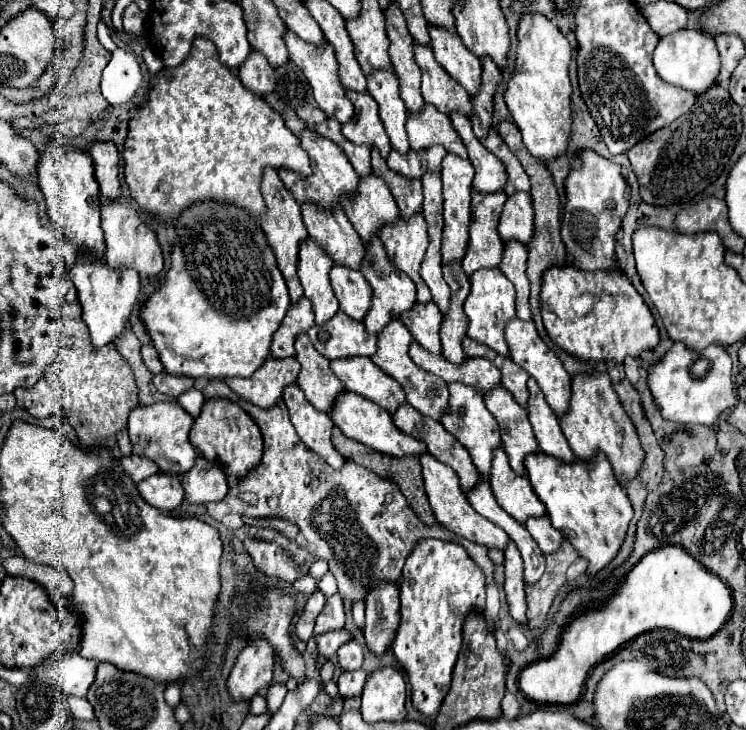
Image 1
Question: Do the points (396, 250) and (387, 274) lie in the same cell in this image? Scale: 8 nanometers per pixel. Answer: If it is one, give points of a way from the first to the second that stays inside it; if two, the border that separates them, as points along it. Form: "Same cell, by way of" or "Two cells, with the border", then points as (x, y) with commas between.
Two cells, with the border (379, 238), (384, 245), (388, 260), (398, 270), (407, 274), (416, 285), (417, 303)

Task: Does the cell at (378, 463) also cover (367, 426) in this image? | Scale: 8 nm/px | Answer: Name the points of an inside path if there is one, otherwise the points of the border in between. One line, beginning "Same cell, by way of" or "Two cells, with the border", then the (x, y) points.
Two cells, with the border (335, 425), (348, 438), (368, 446), (369, 449), (376, 450), (377, 453), (385, 454), (392, 458), (419, 457)

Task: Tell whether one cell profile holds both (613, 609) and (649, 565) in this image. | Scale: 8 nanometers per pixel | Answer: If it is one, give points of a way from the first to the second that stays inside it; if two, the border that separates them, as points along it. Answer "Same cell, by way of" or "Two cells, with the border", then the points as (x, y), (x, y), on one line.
Same cell, by way of (635, 593)

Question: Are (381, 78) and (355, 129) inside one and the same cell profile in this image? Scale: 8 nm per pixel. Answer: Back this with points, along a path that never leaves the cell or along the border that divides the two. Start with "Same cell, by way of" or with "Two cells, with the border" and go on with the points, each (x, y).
Two cells, with the border (367, 93), (370, 94), (370, 96), (374, 98), (374, 100), (377, 102), (381, 121), (384, 123), (384, 128), (388, 133), (390, 144), (393, 149)

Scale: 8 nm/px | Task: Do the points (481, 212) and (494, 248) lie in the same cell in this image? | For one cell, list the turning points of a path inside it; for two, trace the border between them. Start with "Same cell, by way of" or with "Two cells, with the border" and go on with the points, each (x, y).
Same cell, by way of (486, 231)

